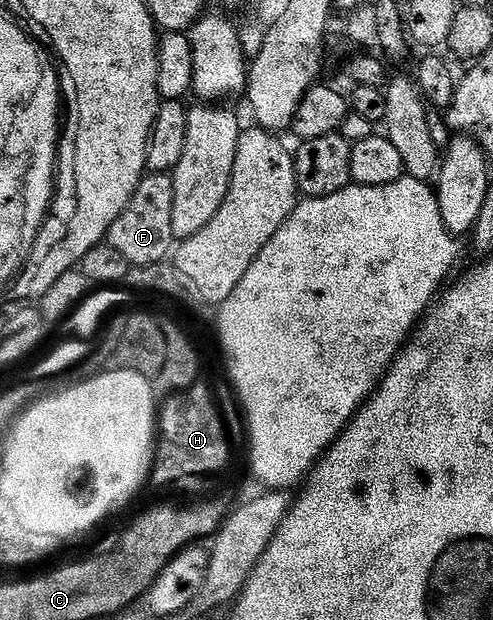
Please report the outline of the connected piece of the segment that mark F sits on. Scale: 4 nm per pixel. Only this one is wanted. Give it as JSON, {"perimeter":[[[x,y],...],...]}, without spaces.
{"perimeter":[[[149,173],[142,177],[135,195],[131,195],[119,219],[111,223],[107,244],[115,247],[115,251],[119,251],[119,255],[123,255],[130,266],[162,264],[175,245],[171,231],[171,207],[175,207],[172,176],[169,173]]]}

